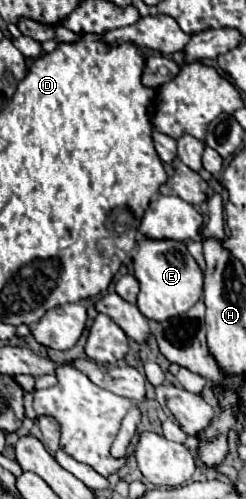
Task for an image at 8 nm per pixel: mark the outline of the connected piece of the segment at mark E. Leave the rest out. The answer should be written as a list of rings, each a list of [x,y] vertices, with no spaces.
[[[139,236],[137,244],[139,244],[139,250],[133,256],[133,274],[141,286],[139,298],[137,298],[137,308],[141,310],[141,314],[149,320],[163,322],[167,318],[173,318],[173,316],[187,312],[203,296],[203,272],[199,270],[197,262],[189,254],[187,246],[183,242],[177,242],[177,240],[151,240],[145,236]]]

